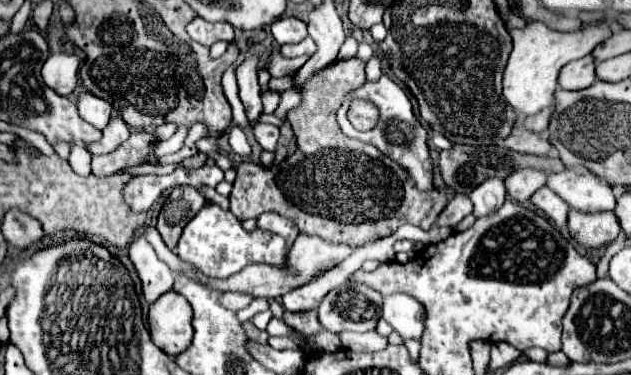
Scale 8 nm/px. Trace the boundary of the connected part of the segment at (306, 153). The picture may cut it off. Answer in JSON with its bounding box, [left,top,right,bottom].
[230,58,448,246]

